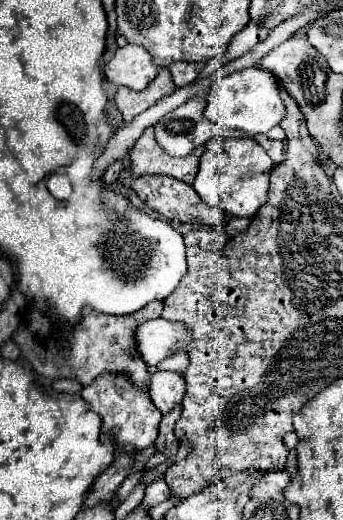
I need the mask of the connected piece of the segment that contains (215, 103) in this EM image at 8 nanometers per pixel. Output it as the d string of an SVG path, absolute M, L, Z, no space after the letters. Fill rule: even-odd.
M258 67L236 71L216 81L208 91L206 117L228 129L244 131L250 137L258 133L268 133L274 125L278 125L284 119L284 115L286 115L286 107L280 97L278 81L268 71L262 71Z

